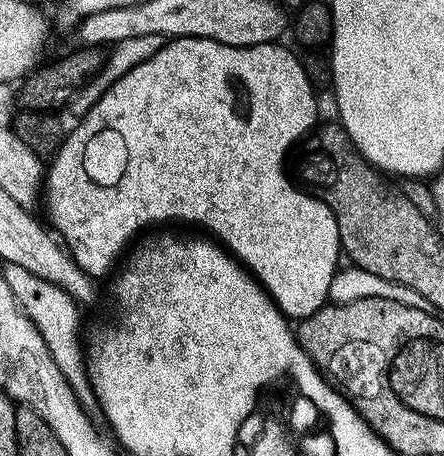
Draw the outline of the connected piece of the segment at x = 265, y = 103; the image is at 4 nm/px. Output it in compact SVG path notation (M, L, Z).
M192 36L168 39L159 52L153 54L153 58L133 66L133 70L129 70L125 78L117 78L117 82L113 82L113 86L109 86L109 90L105 90L99 101L76 123L79 125L72 132L70 129L66 133L59 151L55 153L45 172L47 216L51 219L50 227L57 233L58 239L77 262L77 266L85 270L85 274L89 274L92 278L100 278L99 276L105 275L111 267L114 269L115 259L122 254L123 247L142 228L147 228L150 224L167 224L170 220L180 220L183 224L200 224L201 227L208 228L212 232L208 233L262 284L266 292L271 295L271 301L283 311L284 316L288 318L312 316L317 309L328 303L329 282L335 277L341 264L337 218L333 218L333 210L329 210L329 206L325 206L323 200L318 200L302 187L296 186L288 169L287 172L283 169L283 159L286 158L287 151L294 146L295 140L302 141L316 127L315 115L319 112L319 104L315 101L315 88L311 85L302 62L281 45L282 43L279 42L268 42L248 48L238 48Z

